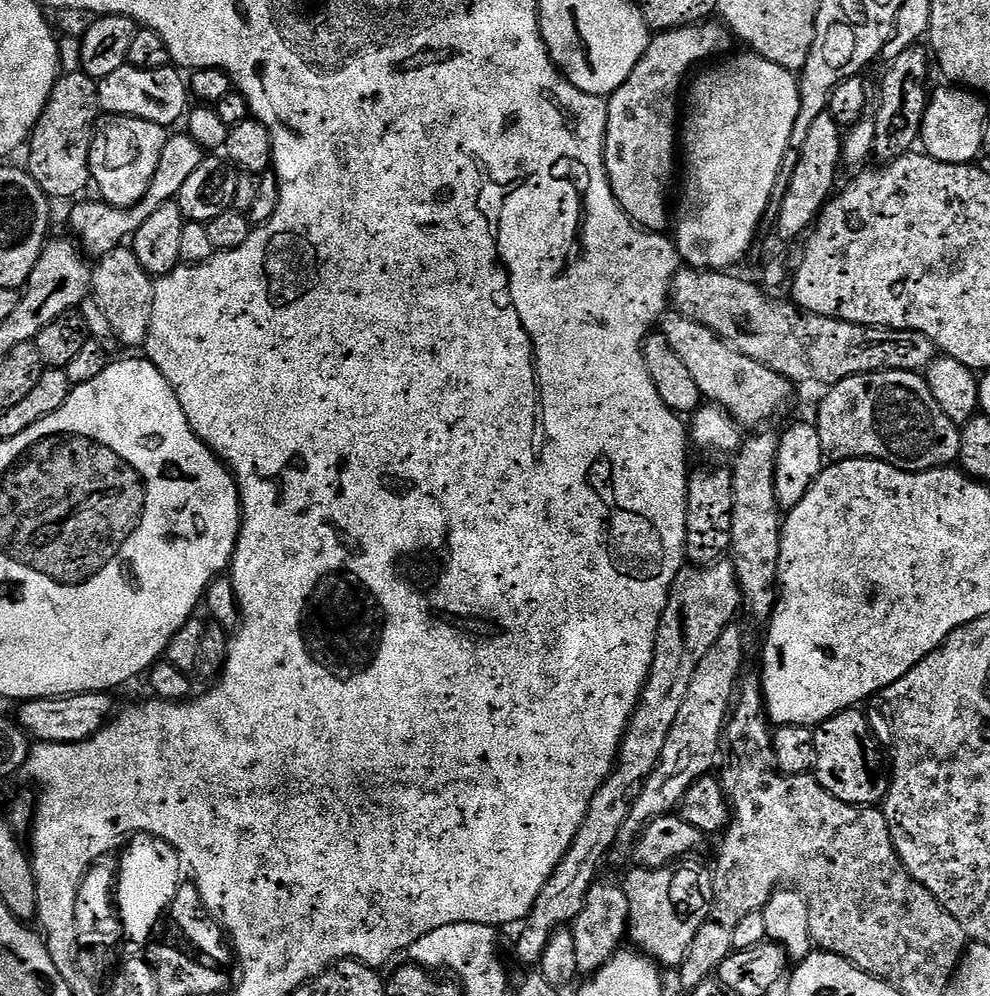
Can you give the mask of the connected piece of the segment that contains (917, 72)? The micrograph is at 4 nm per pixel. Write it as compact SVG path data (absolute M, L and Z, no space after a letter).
M917 46L910 50L902 50L902 54L898 54L898 58L894 58L887 65L888 69L884 72L884 81L880 84L880 105L877 106L873 119L874 140L871 155L880 159L877 161L897 160L900 156L909 155L915 149L912 148L915 144L917 147L920 140L920 123L924 121L924 111L928 109L930 95L930 88L927 88L928 60L930 64L929 49L924 46Z

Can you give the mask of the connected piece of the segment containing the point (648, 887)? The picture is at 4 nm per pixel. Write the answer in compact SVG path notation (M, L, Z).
M681 858L666 868L641 868L633 867L633 872L625 880L622 880L622 887L626 894L628 903L628 930L627 939L632 939L631 947L635 951L645 955L649 960L665 969L679 969L686 958L687 951L692 948L694 938L698 930L708 919L708 912L712 908L712 874L706 867L703 868L696 858Z

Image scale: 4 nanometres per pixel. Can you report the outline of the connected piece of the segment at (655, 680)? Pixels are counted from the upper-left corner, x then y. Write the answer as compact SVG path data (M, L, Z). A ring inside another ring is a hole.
M721 558L715 564L703 566L685 566L674 578L672 589L668 591L668 604L660 616L660 629L656 632L656 645L652 655L652 665L648 671L648 681L645 682L640 692L640 700L628 720L628 728L624 731L624 739L620 741L620 751L616 754L612 772L594 794L584 815L584 821L578 832L574 834L574 840L570 842L570 848L566 850L562 862L558 862L554 874L550 874L546 886L542 886L542 894L538 894L528 919L523 921L519 929L521 932L516 940L516 956L522 963L532 964L528 966L539 965L550 937L563 926L571 925L582 910L586 902L586 894L593 884L597 883L599 876L596 875L600 872L600 863L607 858L608 851L611 850L616 839L622 836L633 802L638 798L642 786L646 786L652 771L656 769L656 763L659 762L662 754L662 746L666 746L666 738L674 726L674 718L678 718L678 710L682 710L682 702L686 698L686 690L690 690L690 678L694 678L694 670L698 662L706 658L706 650L710 650L710 646L718 642L722 630L735 621L732 619L735 618L736 611L740 612L741 608L740 584L736 580L735 566L731 559Z

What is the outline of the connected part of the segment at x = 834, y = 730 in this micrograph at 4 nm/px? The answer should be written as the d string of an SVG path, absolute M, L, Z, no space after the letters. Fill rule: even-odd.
M859 707L847 708L845 712L834 714L815 729L816 762L814 775L834 798L847 804L876 806L888 793L890 779L886 767L886 756L882 745L874 735L869 717L860 713Z

